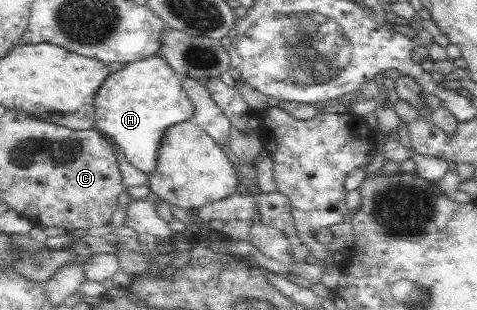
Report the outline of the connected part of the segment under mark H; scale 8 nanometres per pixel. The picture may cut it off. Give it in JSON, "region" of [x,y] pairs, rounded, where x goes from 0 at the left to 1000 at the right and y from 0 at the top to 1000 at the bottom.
{"region":[[[319,184],[304,197],[275,200],[224,252],[218,277],[199,303],[197,413],[249,474],[270,529],[302,555],[304,571],[310,574],[329,545],[333,484],[350,416],[367,400],[394,390],[407,361],[405,332],[396,323],[392,300],[384,294],[377,235],[367,235],[358,213],[335,184]]]}

